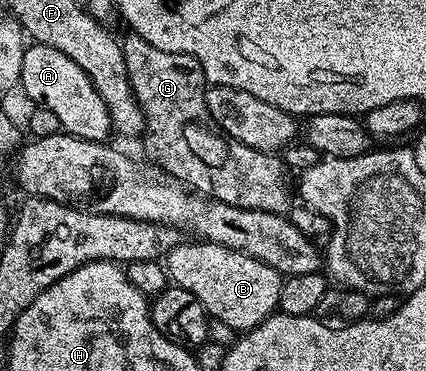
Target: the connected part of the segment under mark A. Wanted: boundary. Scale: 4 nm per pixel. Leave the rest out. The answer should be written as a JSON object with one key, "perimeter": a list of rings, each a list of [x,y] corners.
{"perimeter":[[[37,42],[25,46],[18,87],[33,99],[36,107],[45,107],[58,117],[61,132],[95,143],[109,138],[107,135],[112,131],[112,122],[106,101],[102,101],[82,65],[70,61],[66,53],[58,53],[58,49],[50,49],[50,45]]]}

